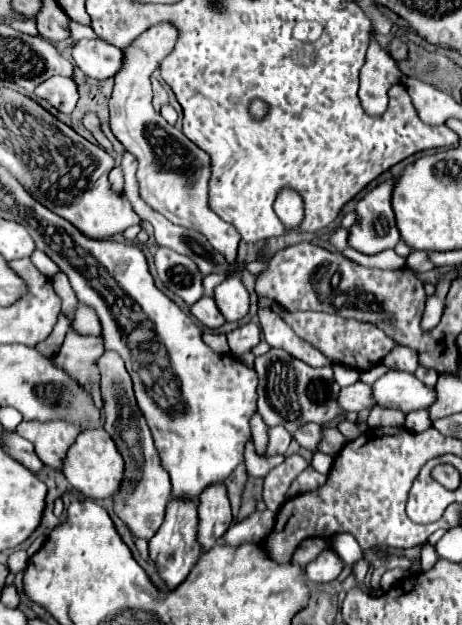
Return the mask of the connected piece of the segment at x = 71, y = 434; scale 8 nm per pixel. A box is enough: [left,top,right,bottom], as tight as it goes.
[16,420,80,470]

